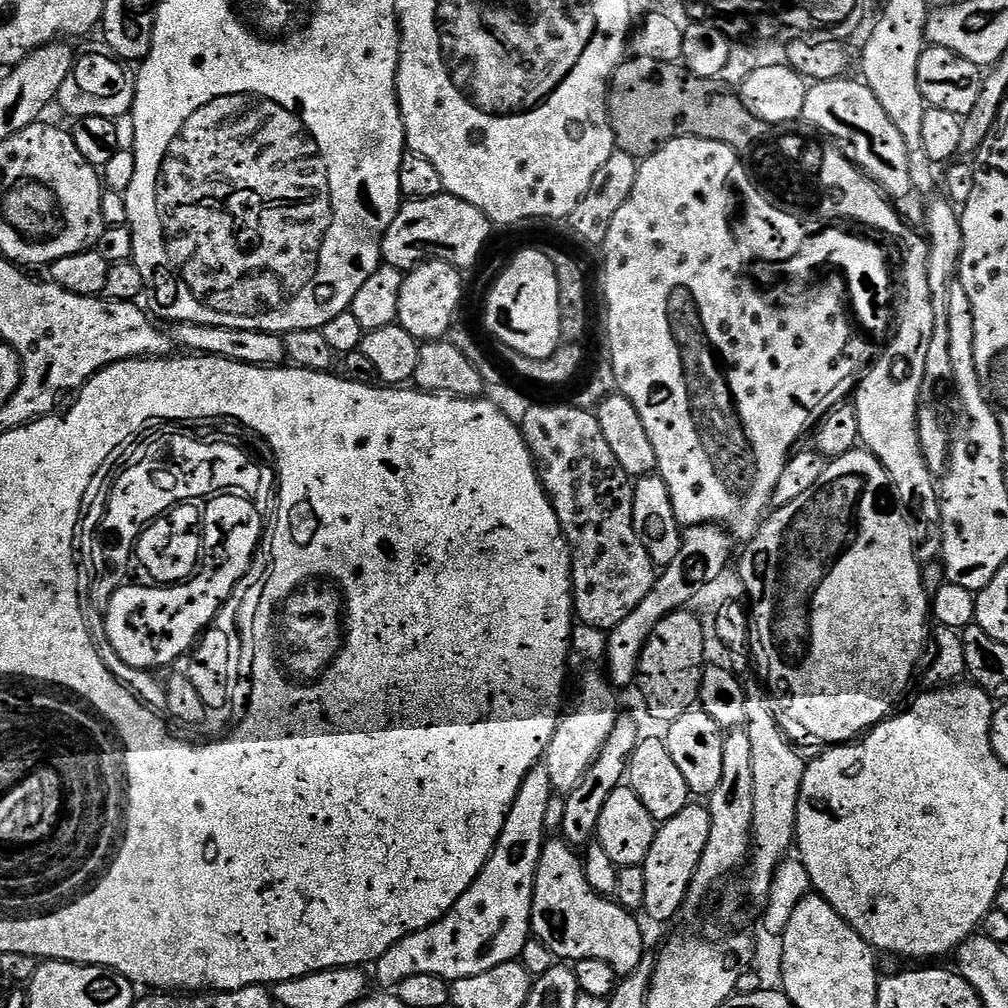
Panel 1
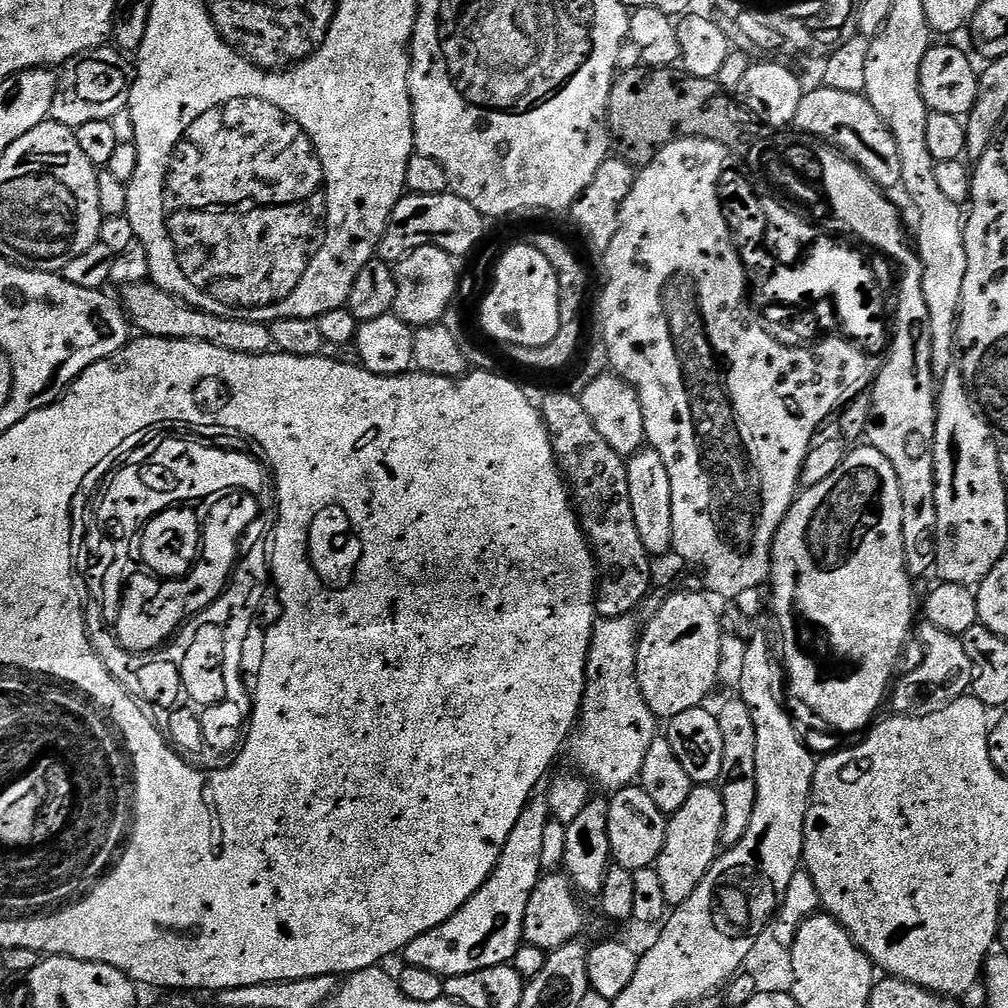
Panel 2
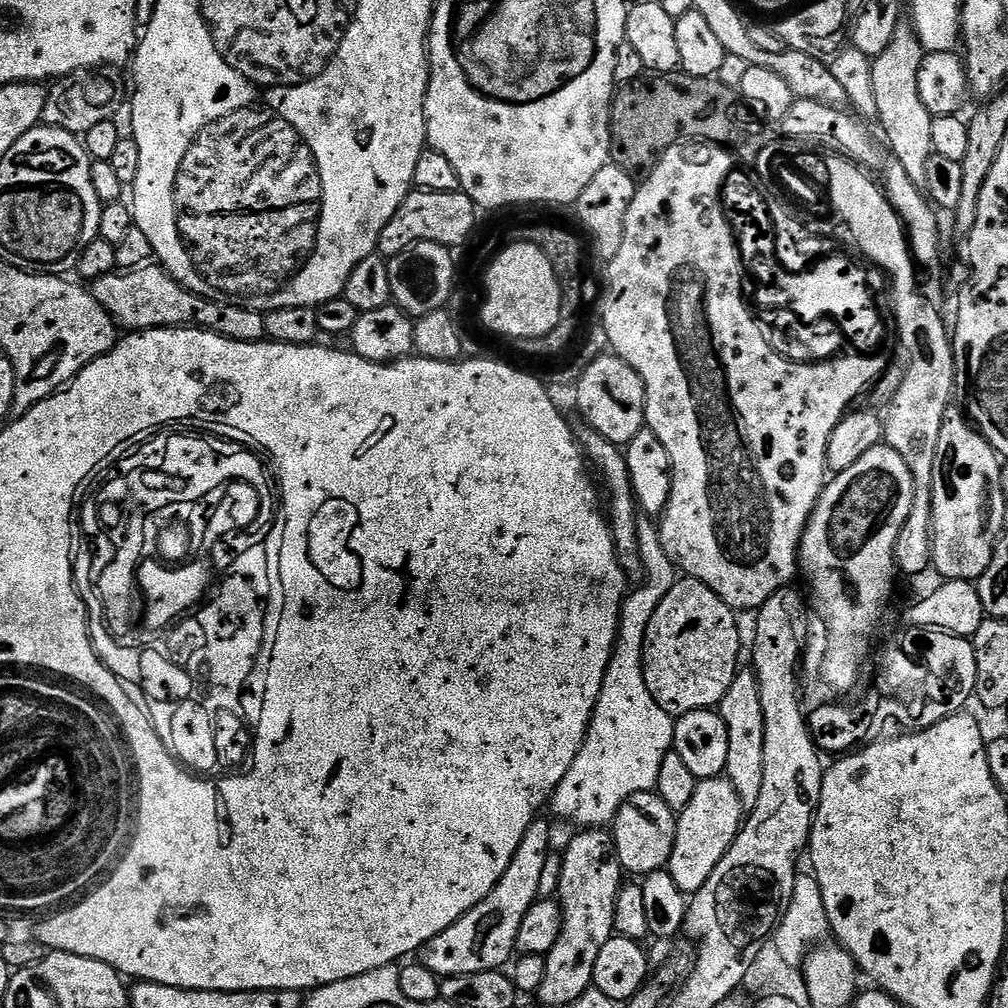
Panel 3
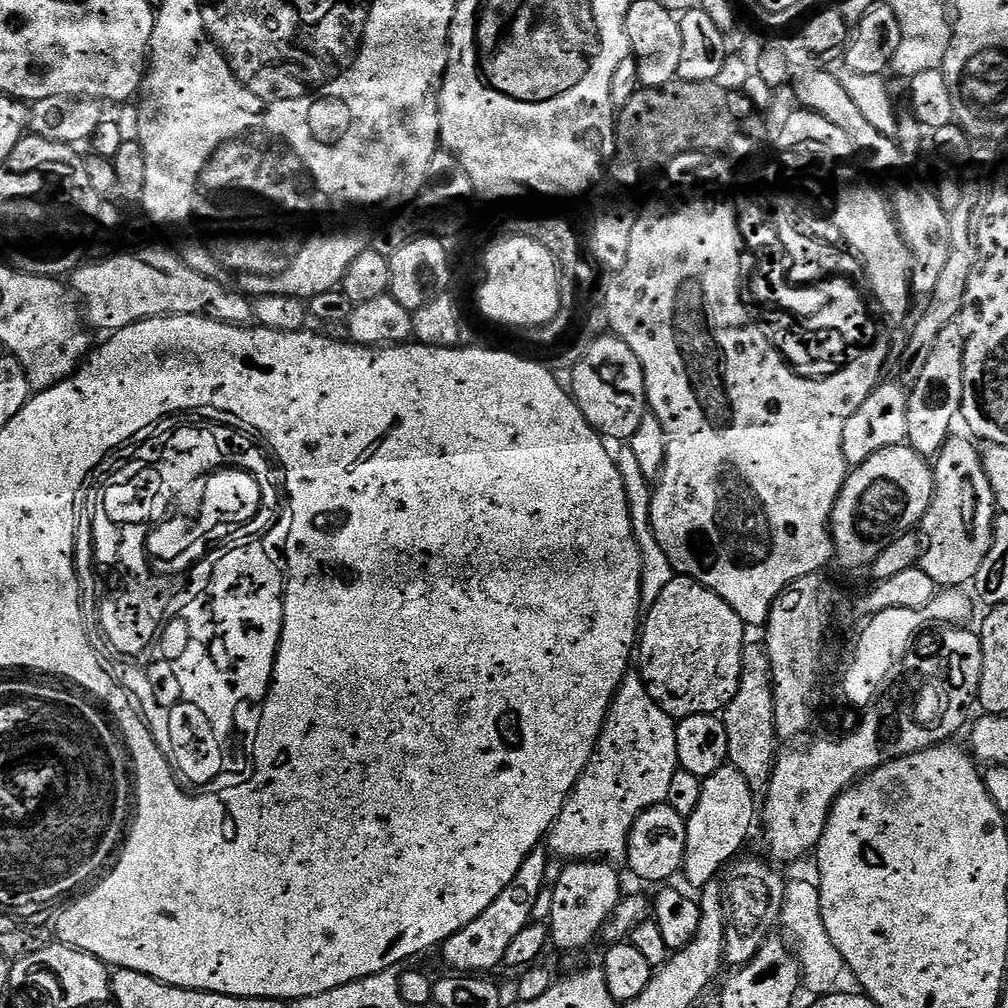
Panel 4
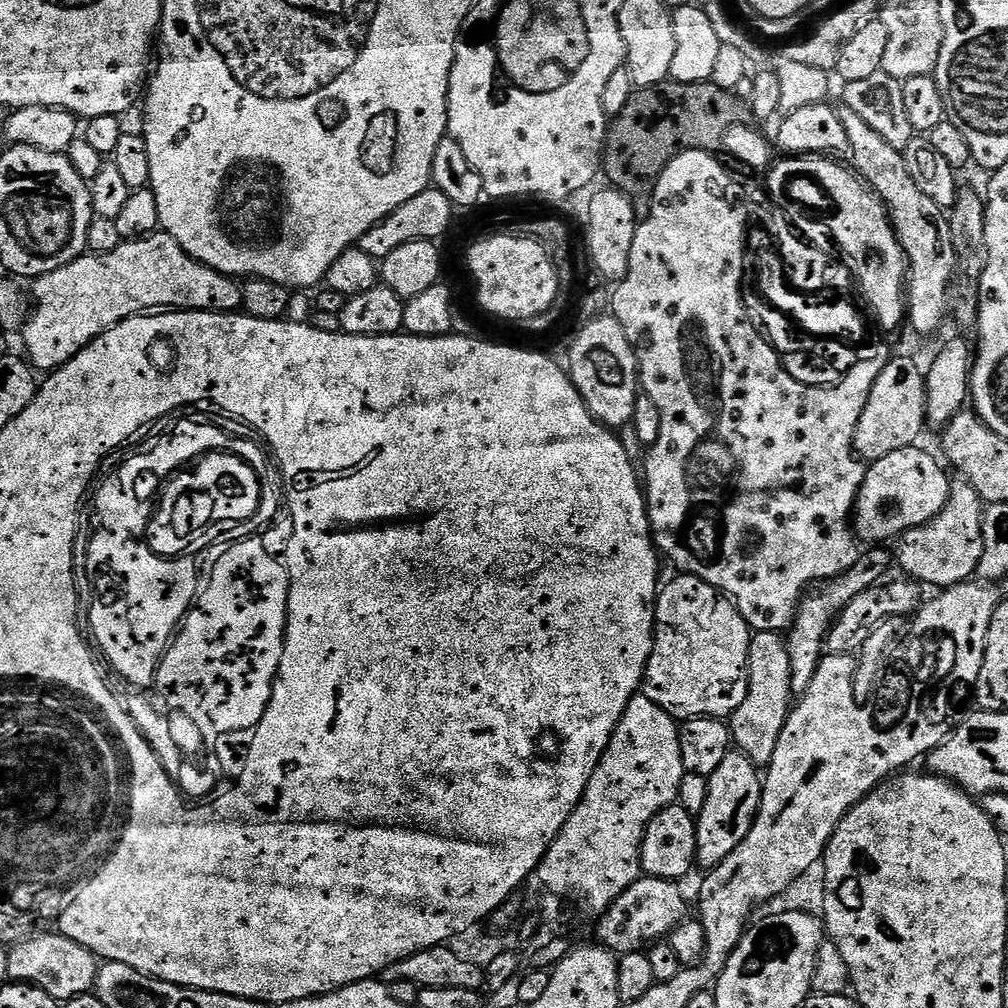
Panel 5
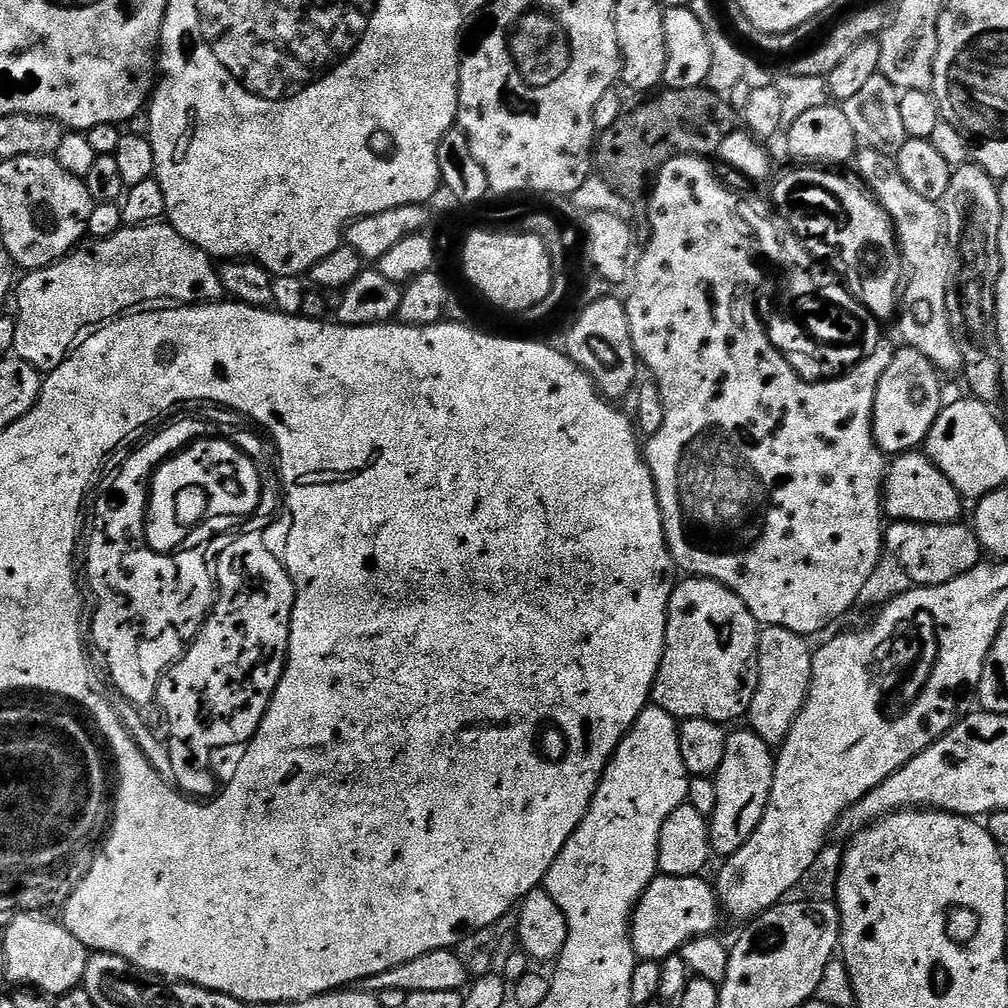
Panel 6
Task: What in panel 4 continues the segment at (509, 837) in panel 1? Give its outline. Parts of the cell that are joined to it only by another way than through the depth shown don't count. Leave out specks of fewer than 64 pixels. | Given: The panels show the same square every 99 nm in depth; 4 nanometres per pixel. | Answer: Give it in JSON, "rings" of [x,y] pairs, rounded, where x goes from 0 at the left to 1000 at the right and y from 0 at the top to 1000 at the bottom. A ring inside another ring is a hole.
{"rings":[[[539,840],[530,842],[518,855],[518,863],[510,867],[510,875],[506,875],[506,879],[502,879],[502,883],[498,883],[498,887],[494,887],[494,891],[490,891],[490,895],[486,895],[486,899],[482,899],[482,903],[478,903],[478,907],[470,911],[470,915],[466,915],[466,919],[454,923],[454,927],[440,934],[438,943],[441,954],[448,959],[445,961],[456,966],[484,966],[487,965],[487,960],[500,956],[500,947],[506,935],[510,935],[510,930],[522,918],[529,916],[528,904],[531,903],[536,888],[539,885],[541,888],[539,872],[545,850]]]}

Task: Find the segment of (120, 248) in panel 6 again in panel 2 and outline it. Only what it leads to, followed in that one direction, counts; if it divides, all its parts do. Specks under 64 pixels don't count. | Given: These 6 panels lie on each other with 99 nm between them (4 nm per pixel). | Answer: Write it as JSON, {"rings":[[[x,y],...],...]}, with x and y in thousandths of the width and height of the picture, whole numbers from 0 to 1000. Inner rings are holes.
{"rings":[[[150,280],[122,287],[121,305],[126,310],[128,318],[134,324],[136,321],[138,328],[145,333],[208,339],[212,343],[220,343],[220,347],[232,347],[236,351],[249,353],[260,353],[271,348],[267,322],[247,317],[229,317],[190,306],[183,298],[178,298]]]}

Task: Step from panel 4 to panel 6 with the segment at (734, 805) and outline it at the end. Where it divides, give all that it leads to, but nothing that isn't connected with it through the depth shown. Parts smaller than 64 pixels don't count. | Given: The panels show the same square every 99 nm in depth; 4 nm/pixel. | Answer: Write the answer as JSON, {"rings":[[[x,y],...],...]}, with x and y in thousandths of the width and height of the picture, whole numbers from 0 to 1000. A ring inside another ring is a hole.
{"rings":[[[744,724],[721,727],[720,748],[716,752],[716,760],[708,771],[712,784],[712,798],[708,800],[708,808],[702,815],[702,826],[706,836],[706,844],[711,850],[727,849],[742,834],[744,827],[756,815],[756,808],[762,799],[764,784],[768,776],[770,750],[767,743],[752,728]]]}

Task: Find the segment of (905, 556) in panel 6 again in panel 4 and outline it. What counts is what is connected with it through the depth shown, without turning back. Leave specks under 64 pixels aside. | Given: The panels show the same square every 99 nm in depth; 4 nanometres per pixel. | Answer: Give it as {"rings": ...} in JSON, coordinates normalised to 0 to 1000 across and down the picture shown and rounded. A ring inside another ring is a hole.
{"rings":[[[941,435],[927,453],[925,497],[915,517],[917,532],[911,563],[934,584],[952,583],[967,576],[984,541],[984,519],[990,511],[973,445],[968,445],[963,436],[948,436]]]}

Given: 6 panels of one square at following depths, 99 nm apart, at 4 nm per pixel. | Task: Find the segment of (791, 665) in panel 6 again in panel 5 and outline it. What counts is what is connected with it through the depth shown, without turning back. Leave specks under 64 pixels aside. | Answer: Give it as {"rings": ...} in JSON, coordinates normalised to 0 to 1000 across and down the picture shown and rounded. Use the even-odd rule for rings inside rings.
{"rings":[[[747,627],[742,650],[742,684],[736,700],[724,711],[726,737],[740,747],[744,756],[761,760],[768,752],[768,740],[772,740],[772,728],[780,720],[780,712],[788,701],[784,645],[781,634],[772,627]]]}

